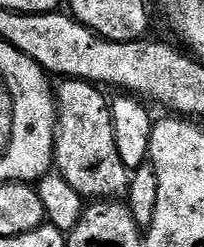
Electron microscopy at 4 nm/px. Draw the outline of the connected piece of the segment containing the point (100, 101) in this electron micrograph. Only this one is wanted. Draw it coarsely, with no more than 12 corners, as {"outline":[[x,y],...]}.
{"outline":[[56,87],[57,174],[86,201],[127,194],[110,103]]}

